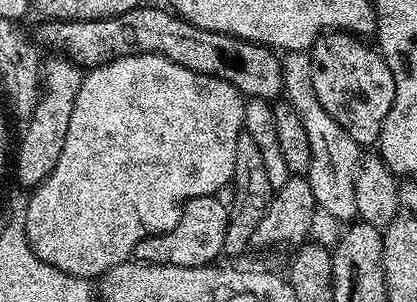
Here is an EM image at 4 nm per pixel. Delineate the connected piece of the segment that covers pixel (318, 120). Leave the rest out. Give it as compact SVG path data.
M290 52L282 58L282 84L284 98L296 108L296 116L304 124L308 135L308 148L312 150L312 164L308 179L315 197L317 209L323 214L331 214L339 218L342 224L349 223L357 215L354 177L360 165L360 147L357 142L324 112L320 100L316 96L316 88L310 83L310 55L306 52Z

